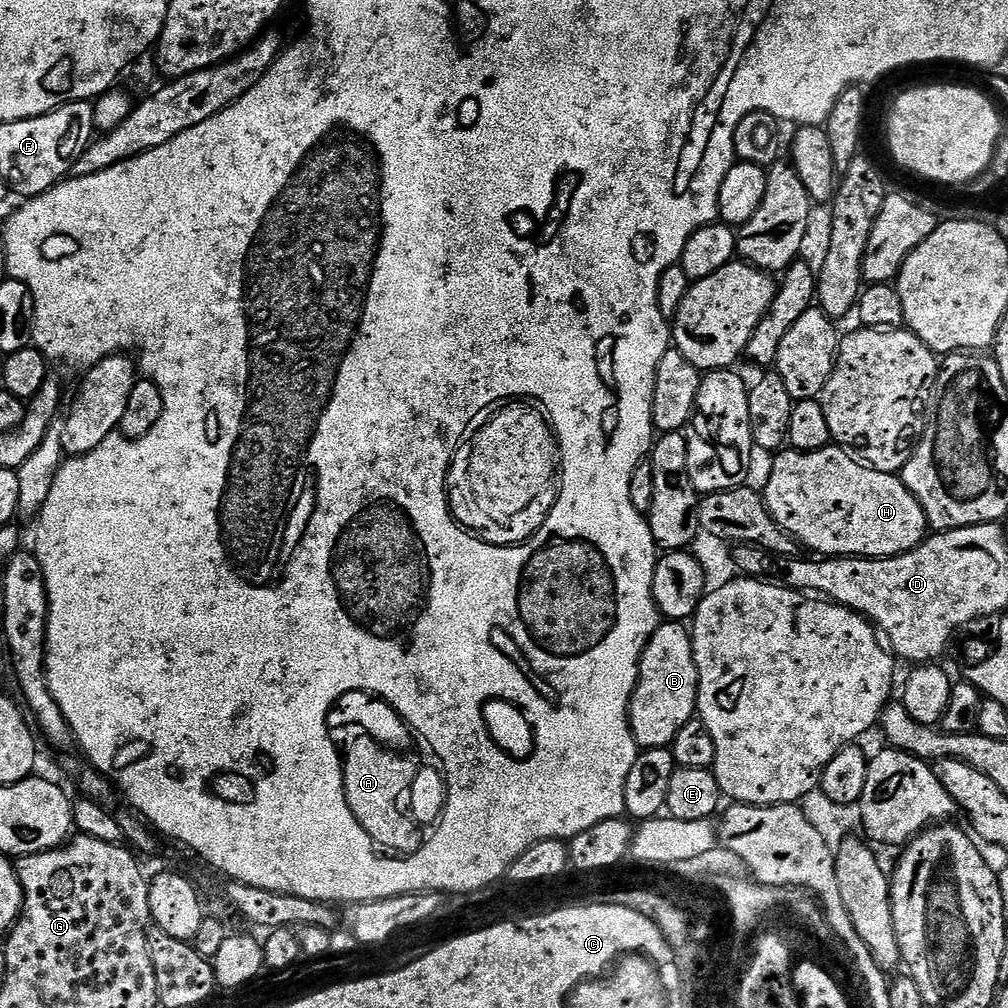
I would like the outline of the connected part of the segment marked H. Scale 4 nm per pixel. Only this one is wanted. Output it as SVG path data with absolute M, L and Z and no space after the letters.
M829 446L817 452L784 450L775 457L768 485L762 495L774 522L789 532L797 545L813 548L820 558L887 558L913 552L929 535L924 507L899 475L879 472L861 462L851 451Z

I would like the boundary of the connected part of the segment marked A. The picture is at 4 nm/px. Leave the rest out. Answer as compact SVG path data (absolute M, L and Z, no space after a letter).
M357 735L357 740L343 753L344 789L346 802L358 818L362 830L373 844L392 848L409 848L418 842L416 820L410 818L408 807L412 801L412 787L418 771L408 756L399 756L387 744L379 744L373 736Z

